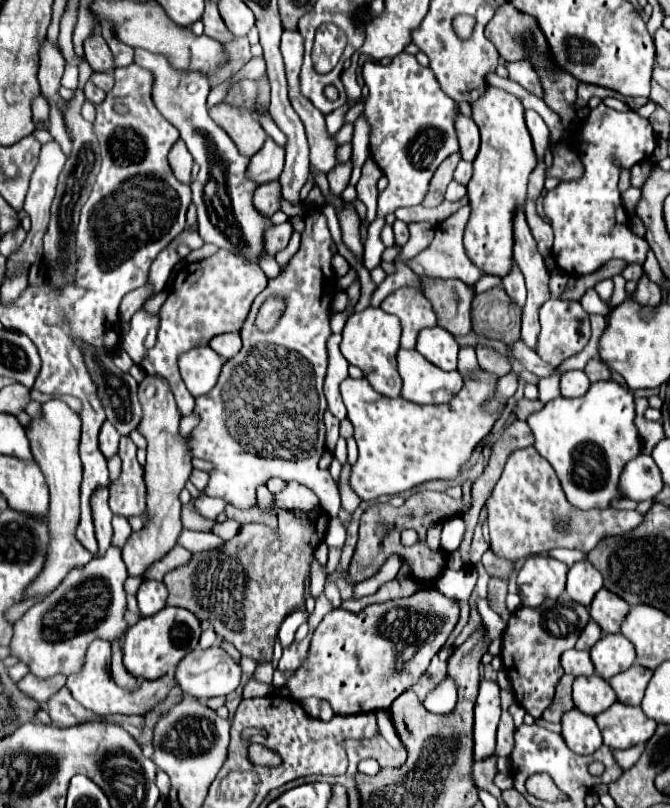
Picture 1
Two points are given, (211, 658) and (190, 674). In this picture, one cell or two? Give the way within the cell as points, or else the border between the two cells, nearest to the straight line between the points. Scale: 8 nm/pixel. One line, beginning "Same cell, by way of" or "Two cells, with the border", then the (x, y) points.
Same cell, by way of (200, 669)

